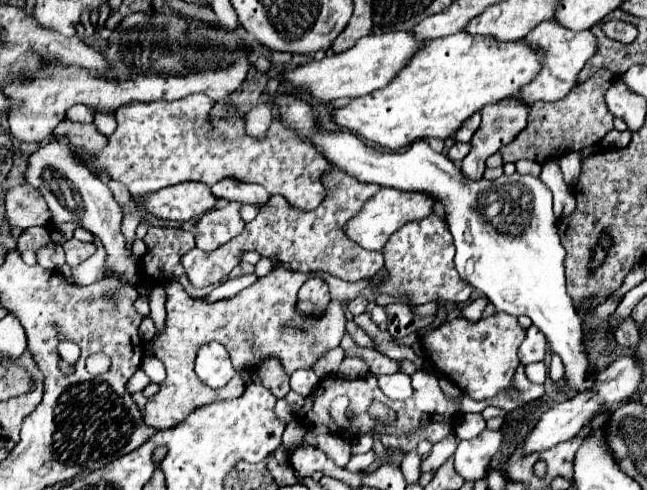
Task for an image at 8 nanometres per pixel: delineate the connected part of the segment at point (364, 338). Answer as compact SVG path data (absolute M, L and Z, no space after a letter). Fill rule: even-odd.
M353 320L347 322L347 332L353 336L353 340L355 340L359 346L367 346L367 348L373 348L373 350L375 350L375 340L373 340L361 326L355 326Z

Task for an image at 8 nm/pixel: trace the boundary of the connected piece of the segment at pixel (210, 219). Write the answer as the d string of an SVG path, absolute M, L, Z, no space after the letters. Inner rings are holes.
M229 202L221 210L207 212L195 232L195 242L201 250L215 250L233 236L241 234L245 228L245 220L241 218L241 206L239 202Z

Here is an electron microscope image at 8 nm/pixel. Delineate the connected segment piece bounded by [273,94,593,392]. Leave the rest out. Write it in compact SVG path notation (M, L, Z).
M275 94L273 96L273 108L277 110L277 120L307 140L317 152L335 168L341 172L357 178L359 182L375 182L381 186L391 186L399 190L425 190L429 192L439 204L443 204L443 210L447 214L447 224L449 232L453 234L455 240L455 268L459 276L481 290L491 304L495 306L497 312L505 312L511 316L529 316L533 324L547 336L549 348L557 352L565 364L565 378L569 388L573 390L589 390L593 386L593 366L587 360L585 346L583 346L583 328L581 328L581 316L573 306L571 296L565 290L565 250L559 240L557 232L557 216L553 214L553 202L551 202L551 192L545 188L545 184L535 178L535 176L523 176L523 174L513 174L513 176L501 176L497 180L509 180L507 184L491 182L491 180L479 180L479 182L461 182L463 174L455 164L431 150L427 142L415 142L409 150L405 152L381 152L377 148L365 146L353 132L343 132L343 130L333 130L329 134L321 134L321 126L317 120L317 114L309 102L299 98L297 94Z

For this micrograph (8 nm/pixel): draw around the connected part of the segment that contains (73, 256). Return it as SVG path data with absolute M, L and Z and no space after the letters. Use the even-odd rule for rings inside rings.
M71 238L71 244L63 244L63 250L65 250L65 262L69 266L77 266L95 254L95 244Z

